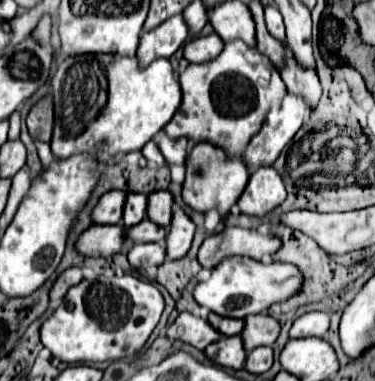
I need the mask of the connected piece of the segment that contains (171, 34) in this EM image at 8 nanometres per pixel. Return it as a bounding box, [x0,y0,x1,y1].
[137,16,189,68]

